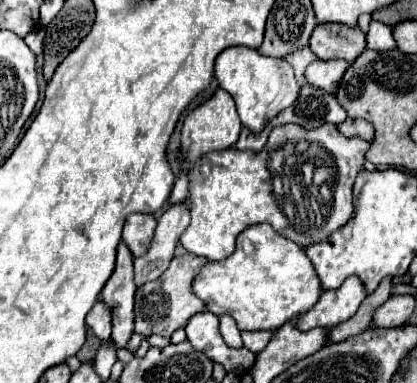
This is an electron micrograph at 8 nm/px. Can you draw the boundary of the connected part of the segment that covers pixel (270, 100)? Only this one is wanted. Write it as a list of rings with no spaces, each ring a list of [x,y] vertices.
[[[233,46],[223,50],[215,60],[215,80],[219,88],[231,94],[235,100],[239,118],[245,128],[261,132],[271,118],[275,118],[283,108],[293,106],[297,100],[297,90],[301,84],[295,80],[293,68],[283,58],[269,58],[251,48]]]

